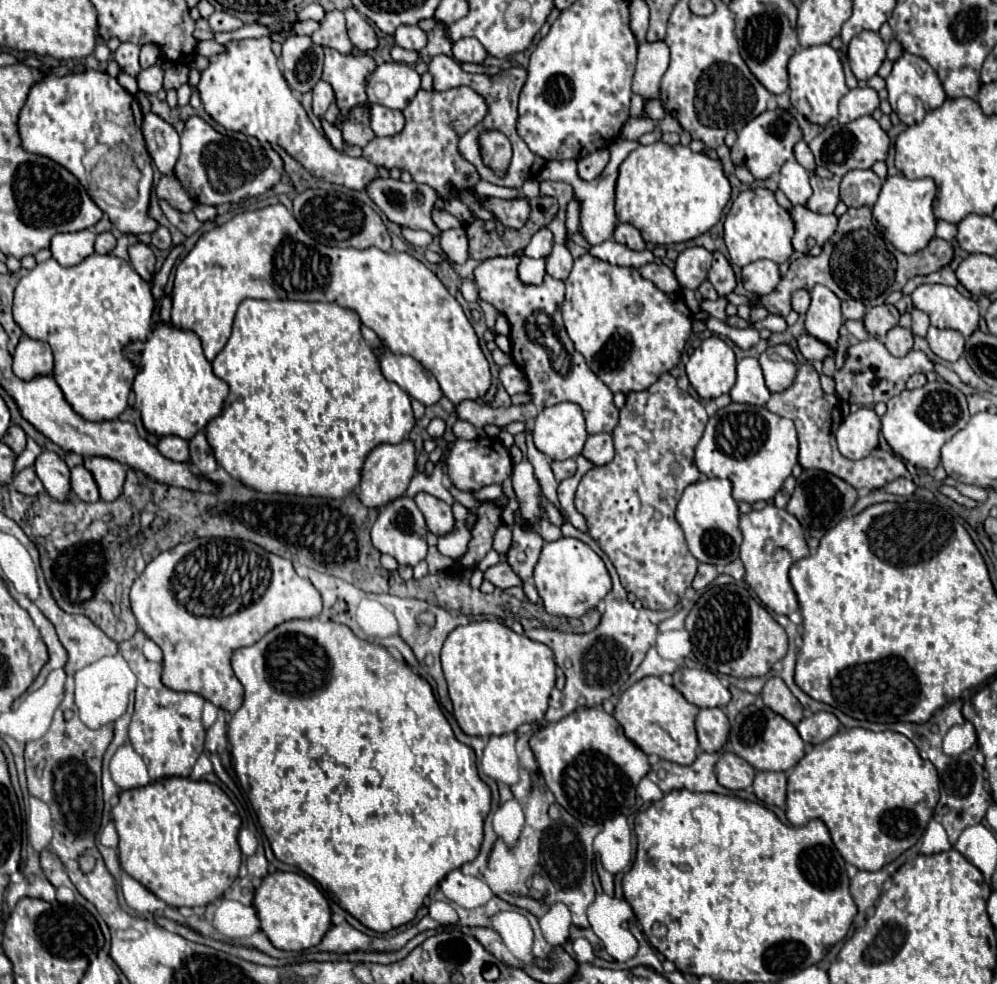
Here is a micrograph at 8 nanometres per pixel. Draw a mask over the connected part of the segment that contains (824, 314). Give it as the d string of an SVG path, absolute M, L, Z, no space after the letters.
M824 285L812 289L812 303L806 313L806 331L808 335L824 341L832 351L838 351L840 327L844 319L840 313L840 299Z

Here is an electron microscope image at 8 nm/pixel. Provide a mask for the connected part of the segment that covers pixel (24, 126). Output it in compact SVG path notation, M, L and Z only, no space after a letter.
M42 67L44 79L30 87L24 107L18 115L18 133L22 139L22 149L28 153L44 155L60 165L64 165L80 183L90 187L86 179L86 171L82 165L82 157L88 149L96 143L106 143L110 147L128 145L134 149L136 165L142 171L138 199L130 207L110 207L102 199L94 199L96 205L110 217L112 225L126 235L140 235L140 233L154 233L158 223L148 215L150 209L150 189L152 189L152 159L144 147L142 137L142 109L134 95L130 95L116 77L108 73L86 69L82 73L68 73L64 77L54 75L50 69Z

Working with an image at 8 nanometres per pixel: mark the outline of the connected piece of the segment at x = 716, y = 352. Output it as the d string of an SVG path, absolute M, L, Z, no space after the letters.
M712 335L690 355L686 375L702 399L716 399L736 383L734 351L720 337Z

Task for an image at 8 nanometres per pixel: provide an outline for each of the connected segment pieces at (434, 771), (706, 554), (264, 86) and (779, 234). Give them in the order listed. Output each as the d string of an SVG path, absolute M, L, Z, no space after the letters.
M318 617L286 621L266 633L258 643L234 651L232 669L246 691L242 707L228 723L232 763L240 785L248 791L248 799L258 815L276 859L298 867L318 881L322 889L332 891L338 897L342 909L346 909L362 925L376 933L388 933L390 929L410 923L432 887L436 887L450 871L476 859L484 839L484 819L490 813L490 789L478 777L476 755L470 747L454 737L452 727L440 711L428 681L416 675L406 663L396 661L384 647L358 639L346 625L322 621Z
M700 479L688 485L676 507L676 521L684 531L690 553L700 563L724 567L738 559L742 533L738 527L738 503L732 497L732 483L728 479Z
M270 37L230 41L226 47L226 53L210 57L210 65L202 71L202 79L198 83L204 109L216 123L230 131L240 131L258 139L266 137L270 143L278 143L308 173L326 183L364 191L368 181L378 177L376 165L364 157L352 159L336 151L332 143L320 131L316 131L302 103L296 99L296 95L292 95L292 89L278 69Z
M752 187L748 191L742 191L726 219L724 219L724 241L730 253L732 263L744 267L752 261L758 259L770 259L774 263L784 263L792 255L792 235L794 235L794 225L790 219L790 213L776 203L776 197L770 189L764 187Z

